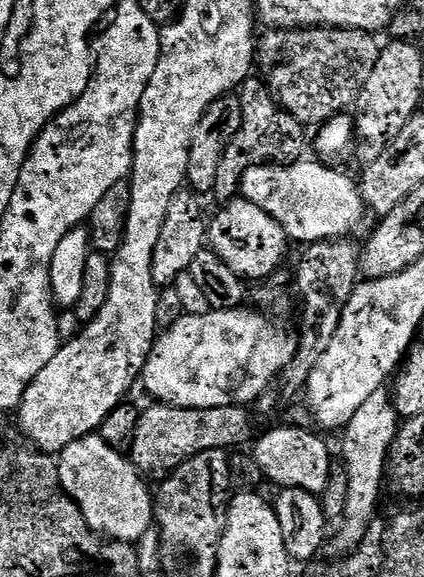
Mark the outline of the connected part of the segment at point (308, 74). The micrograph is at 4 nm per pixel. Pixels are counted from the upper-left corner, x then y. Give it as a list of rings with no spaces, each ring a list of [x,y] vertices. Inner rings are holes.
[[[295,28],[294,30],[268,30],[263,33],[264,37],[259,37],[258,47],[254,57],[255,63],[258,65],[259,75],[262,77],[268,89],[272,92],[272,96],[281,104],[283,108],[292,116],[299,124],[305,126],[319,126],[326,120],[331,120],[333,116],[338,116],[349,111],[348,107],[355,105],[360,98],[360,92],[366,86],[366,82],[370,78],[370,74],[374,74],[374,66],[380,57],[381,45],[376,44],[377,37],[371,32],[363,32],[362,30],[346,30],[345,28]]]

